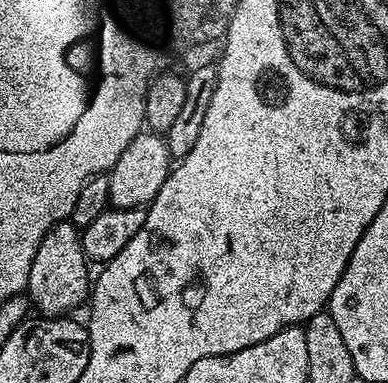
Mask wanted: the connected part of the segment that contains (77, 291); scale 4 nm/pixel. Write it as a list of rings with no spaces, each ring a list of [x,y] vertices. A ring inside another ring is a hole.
[[[72,222],[55,225],[39,242],[39,250],[35,250],[35,262],[31,262],[29,287],[27,295],[29,303],[37,308],[42,317],[64,317],[73,314],[77,307],[84,305],[91,296],[90,261],[85,258],[81,245],[81,233]]]

